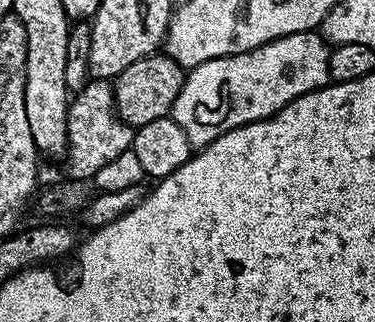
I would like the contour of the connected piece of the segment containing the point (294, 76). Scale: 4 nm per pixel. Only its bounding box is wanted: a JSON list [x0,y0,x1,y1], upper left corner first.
[170,32,331,147]

